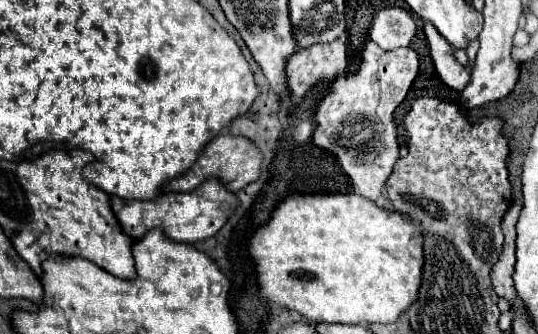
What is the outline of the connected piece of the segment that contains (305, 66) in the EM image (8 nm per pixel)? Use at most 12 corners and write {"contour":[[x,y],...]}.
{"contour":[[341,40],[313,44],[287,58],[285,84],[301,102],[319,80],[347,70]]}

